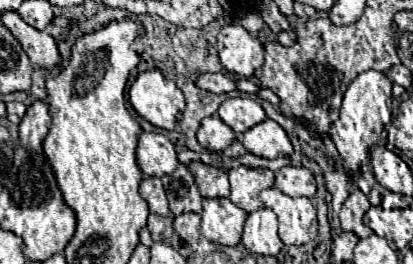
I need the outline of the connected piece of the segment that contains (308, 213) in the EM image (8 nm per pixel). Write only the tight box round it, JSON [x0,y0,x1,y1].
[259,187,317,245]

